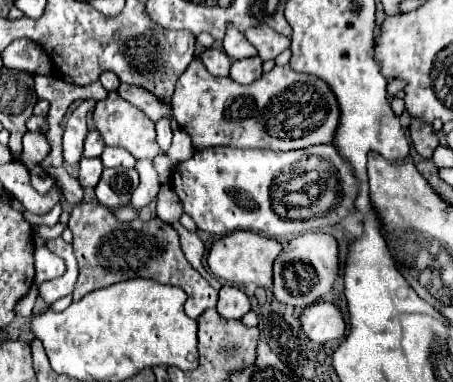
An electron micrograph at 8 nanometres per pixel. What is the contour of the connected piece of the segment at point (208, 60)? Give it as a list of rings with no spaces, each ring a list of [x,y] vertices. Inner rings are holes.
[[[207,48],[201,54],[201,62],[213,76],[229,76],[231,60],[227,58],[227,54],[223,54],[221,48]]]

